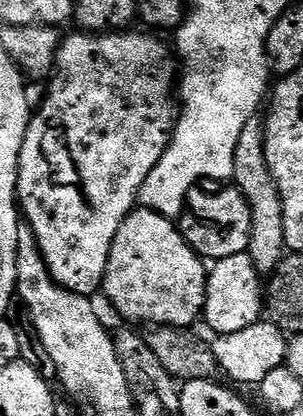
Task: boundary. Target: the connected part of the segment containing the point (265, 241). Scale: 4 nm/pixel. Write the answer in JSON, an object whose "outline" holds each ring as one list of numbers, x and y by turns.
{"outline":[[257,124,246,125,243,135,239,135,239,147,235,153,235,167,231,181,251,207,251,243,248,253,257,266,257,272,269,275,287,256,283,227,283,199,279,195,279,187,271,175,271,167,265,158,266,126]]}

